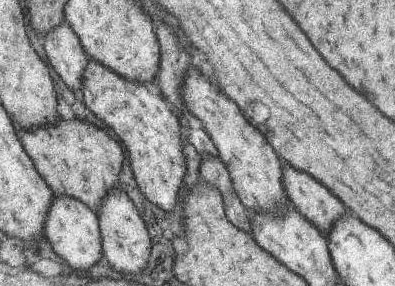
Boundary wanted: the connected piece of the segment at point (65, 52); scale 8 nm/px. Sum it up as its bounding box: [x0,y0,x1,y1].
[43,21,91,94]

